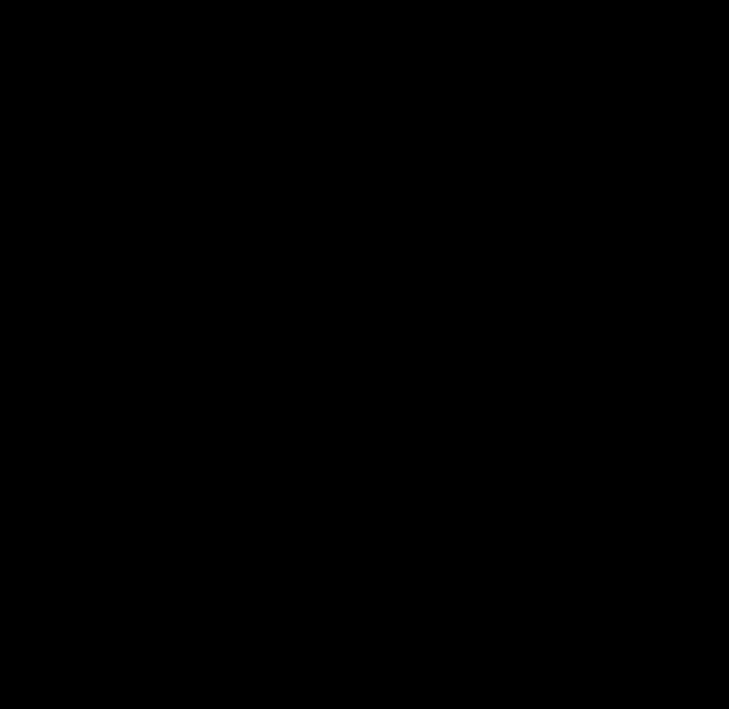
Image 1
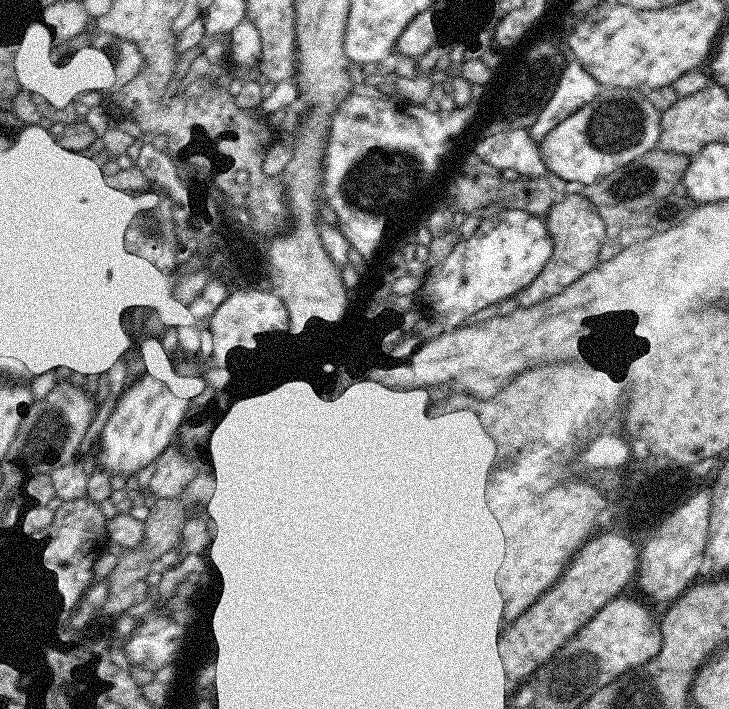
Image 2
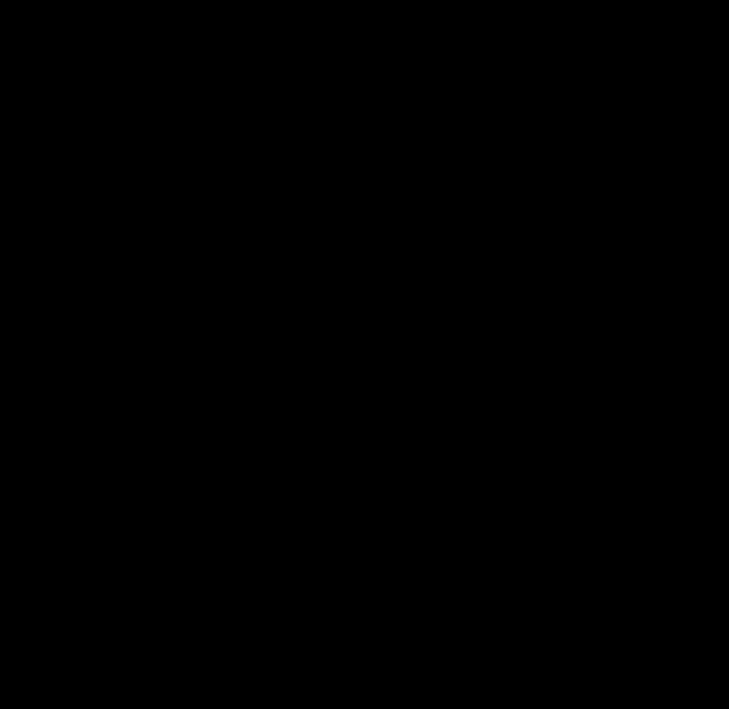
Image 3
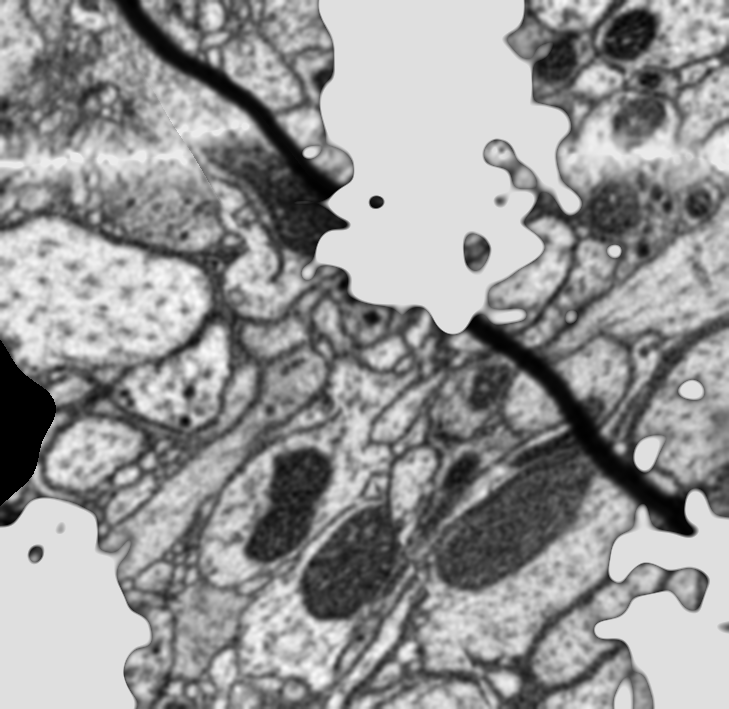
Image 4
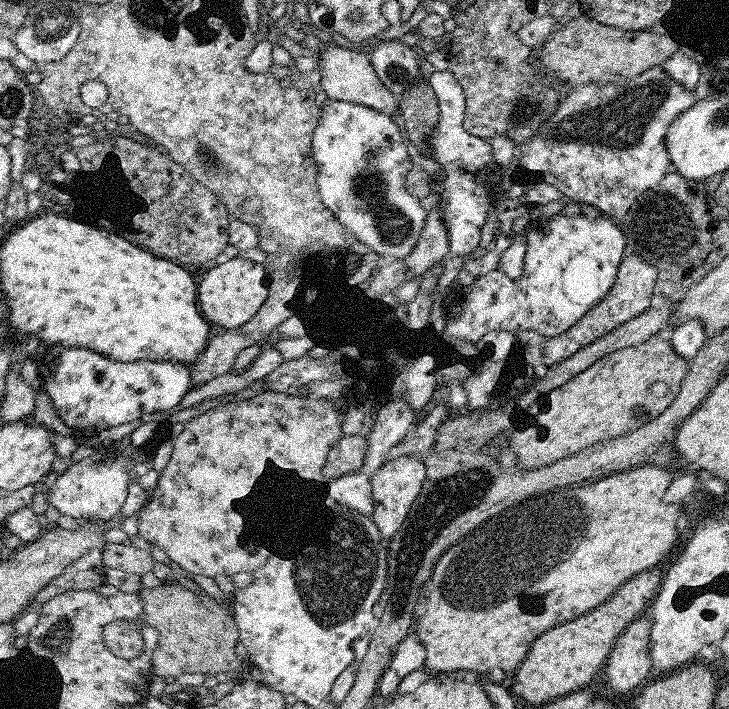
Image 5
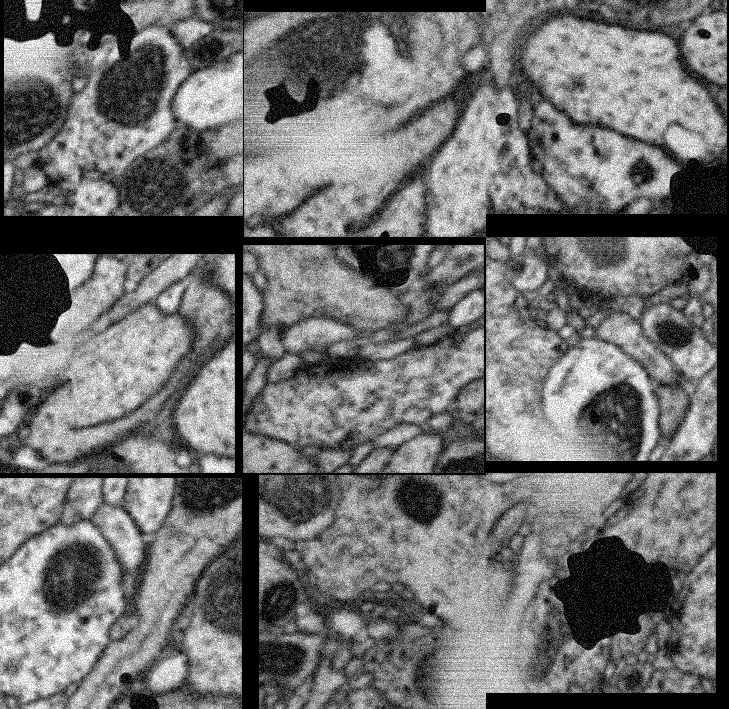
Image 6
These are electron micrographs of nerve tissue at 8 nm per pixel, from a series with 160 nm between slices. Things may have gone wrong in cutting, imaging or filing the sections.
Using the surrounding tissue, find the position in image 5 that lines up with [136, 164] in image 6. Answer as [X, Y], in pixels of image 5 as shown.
[654, 206]

